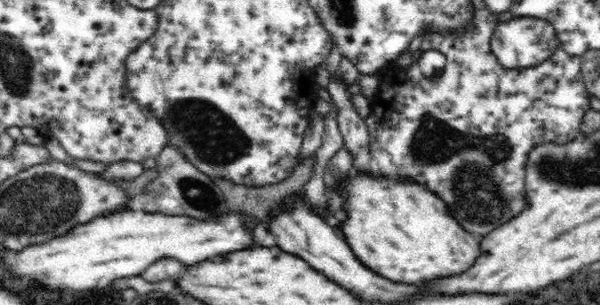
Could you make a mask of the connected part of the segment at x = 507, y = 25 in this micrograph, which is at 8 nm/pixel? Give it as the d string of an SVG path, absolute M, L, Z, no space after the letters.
M513 16L507 22L499 22L490 40L495 58L505 68L529 68L541 65L558 49L558 38L553 26L546 20L535 17Z

